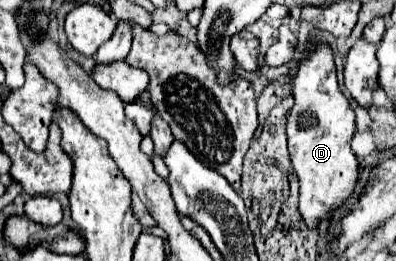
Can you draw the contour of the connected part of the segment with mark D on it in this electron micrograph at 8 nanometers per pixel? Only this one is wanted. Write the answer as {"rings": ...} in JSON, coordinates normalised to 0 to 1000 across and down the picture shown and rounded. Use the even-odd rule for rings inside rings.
{"rings":[[[795,169],[790,199],[760,192],[760,253],[740,314],[740,375],[745,406],[730,429],[725,452],[725,521],[730,521],[730,590],[740,644],[760,697],[760,743],[755,743],[755,820],[770,843],[775,874],[806,881],[816,843],[831,843],[841,805],[851,805],[866,774],[881,766],[881,751],[896,728],[896,705],[907,690],[907,621],[896,590],[886,582],[886,529],[896,513],[896,437],[866,368],[866,352],[851,330],[846,291],[846,245],[841,245],[841,199],[821,169]]]}

